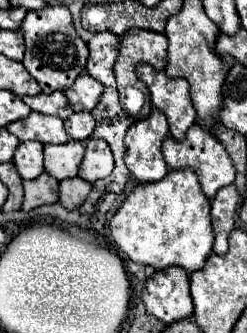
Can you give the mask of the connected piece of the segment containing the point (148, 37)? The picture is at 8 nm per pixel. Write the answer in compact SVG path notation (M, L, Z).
M133 28L127 34L119 38L119 58L115 62L115 78L117 78L117 88L123 92L127 86L139 88L145 96L149 96L147 86L137 78L135 68L137 64L145 62L151 64L153 68L163 70L167 64L167 36L149 32L149 30L139 30Z

